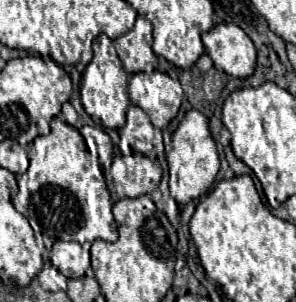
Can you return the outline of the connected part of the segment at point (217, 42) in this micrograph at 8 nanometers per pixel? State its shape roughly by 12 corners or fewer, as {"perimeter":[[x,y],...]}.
{"perimeter":[[234,23],[202,35],[206,55],[226,75],[256,67],[250,37]]}

